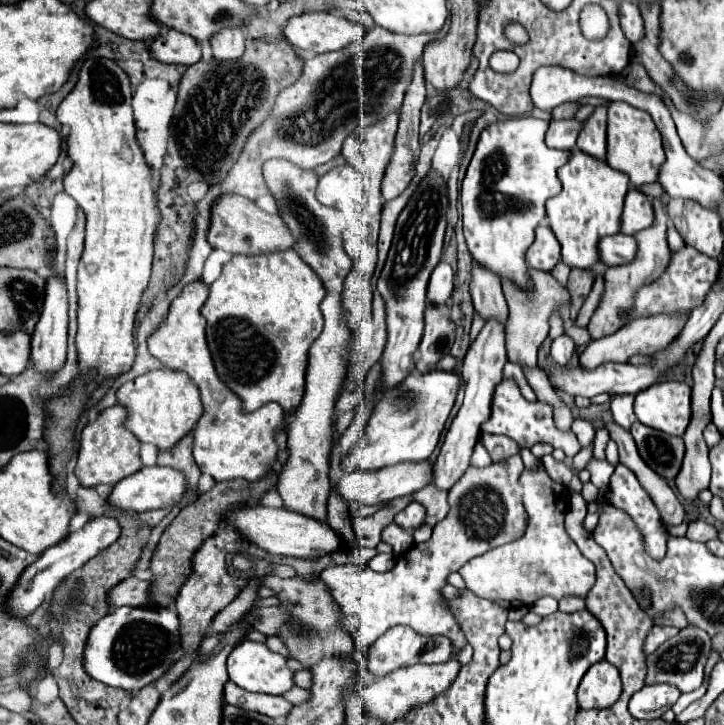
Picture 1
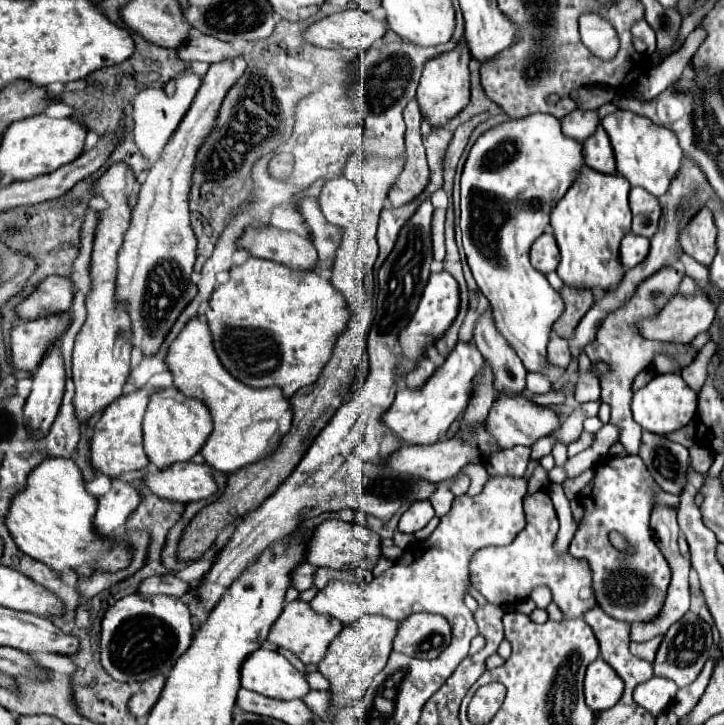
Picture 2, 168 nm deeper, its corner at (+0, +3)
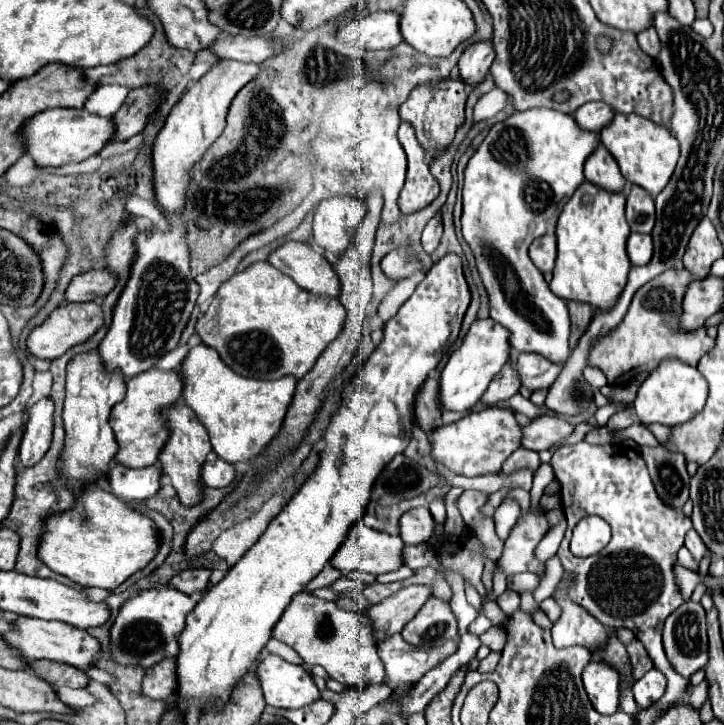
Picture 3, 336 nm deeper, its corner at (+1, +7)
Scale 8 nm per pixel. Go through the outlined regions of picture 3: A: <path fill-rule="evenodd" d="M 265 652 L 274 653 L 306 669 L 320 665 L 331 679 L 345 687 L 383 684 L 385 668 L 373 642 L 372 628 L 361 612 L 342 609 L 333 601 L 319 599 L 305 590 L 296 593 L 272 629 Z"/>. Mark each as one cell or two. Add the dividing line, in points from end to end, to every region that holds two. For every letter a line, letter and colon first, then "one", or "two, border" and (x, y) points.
A: two, border (272, 638), (285, 642), (300, 657), (303, 665)

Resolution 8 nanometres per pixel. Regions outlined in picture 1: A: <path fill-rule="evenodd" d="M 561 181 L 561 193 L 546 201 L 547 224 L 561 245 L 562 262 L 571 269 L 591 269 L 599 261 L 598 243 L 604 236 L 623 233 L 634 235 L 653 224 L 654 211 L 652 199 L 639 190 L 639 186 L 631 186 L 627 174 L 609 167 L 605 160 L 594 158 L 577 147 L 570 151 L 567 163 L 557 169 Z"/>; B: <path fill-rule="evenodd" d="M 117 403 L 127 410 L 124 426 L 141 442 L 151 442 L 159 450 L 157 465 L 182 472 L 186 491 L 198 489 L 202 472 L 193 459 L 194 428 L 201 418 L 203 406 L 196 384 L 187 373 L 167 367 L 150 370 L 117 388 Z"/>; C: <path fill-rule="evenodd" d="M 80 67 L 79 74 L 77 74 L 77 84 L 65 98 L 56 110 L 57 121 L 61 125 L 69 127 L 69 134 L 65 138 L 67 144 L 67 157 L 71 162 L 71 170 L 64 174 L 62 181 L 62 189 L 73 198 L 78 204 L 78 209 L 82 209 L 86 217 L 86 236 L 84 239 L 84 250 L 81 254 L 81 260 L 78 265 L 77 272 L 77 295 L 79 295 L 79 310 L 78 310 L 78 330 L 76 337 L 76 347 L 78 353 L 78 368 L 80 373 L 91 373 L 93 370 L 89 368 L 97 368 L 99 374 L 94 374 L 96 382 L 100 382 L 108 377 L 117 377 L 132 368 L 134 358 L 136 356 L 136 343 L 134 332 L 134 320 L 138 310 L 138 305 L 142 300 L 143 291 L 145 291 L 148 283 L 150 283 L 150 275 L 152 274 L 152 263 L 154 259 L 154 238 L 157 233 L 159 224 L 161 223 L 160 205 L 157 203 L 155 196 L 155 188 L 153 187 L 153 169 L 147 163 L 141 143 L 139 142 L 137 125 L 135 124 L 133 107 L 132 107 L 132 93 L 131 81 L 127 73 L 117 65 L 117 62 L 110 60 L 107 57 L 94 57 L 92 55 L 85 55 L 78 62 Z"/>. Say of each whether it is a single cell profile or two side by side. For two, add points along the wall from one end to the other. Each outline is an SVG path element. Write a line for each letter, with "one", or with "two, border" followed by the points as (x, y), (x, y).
A: two, border (631, 186), (623, 199), (619, 223), (620, 232)
B: two, border (193, 431), (185, 434), (168, 449), (159, 451)
C: one

